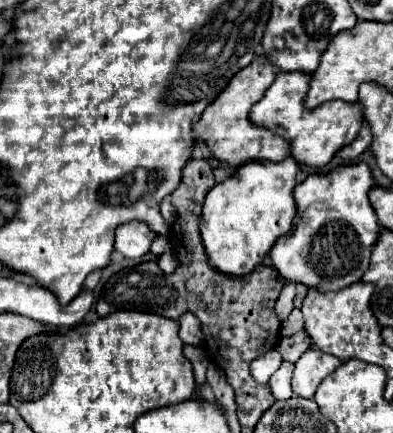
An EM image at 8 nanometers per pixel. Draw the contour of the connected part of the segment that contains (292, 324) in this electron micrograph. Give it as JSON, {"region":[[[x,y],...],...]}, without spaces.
{"region":[[[295,308],[289,317],[281,324],[280,335],[289,337],[304,329],[304,319],[301,310]]]}

